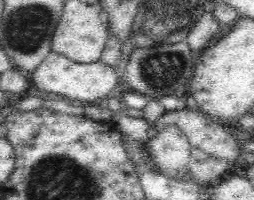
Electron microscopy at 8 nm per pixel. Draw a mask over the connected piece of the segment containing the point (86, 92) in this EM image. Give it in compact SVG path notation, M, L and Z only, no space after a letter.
M55 51L48 53L32 74L29 80L33 82L35 88L65 96L67 101L82 105L91 104L93 101L98 102L102 98L117 94L123 87L121 72L115 67L101 60L89 63L76 62Z

